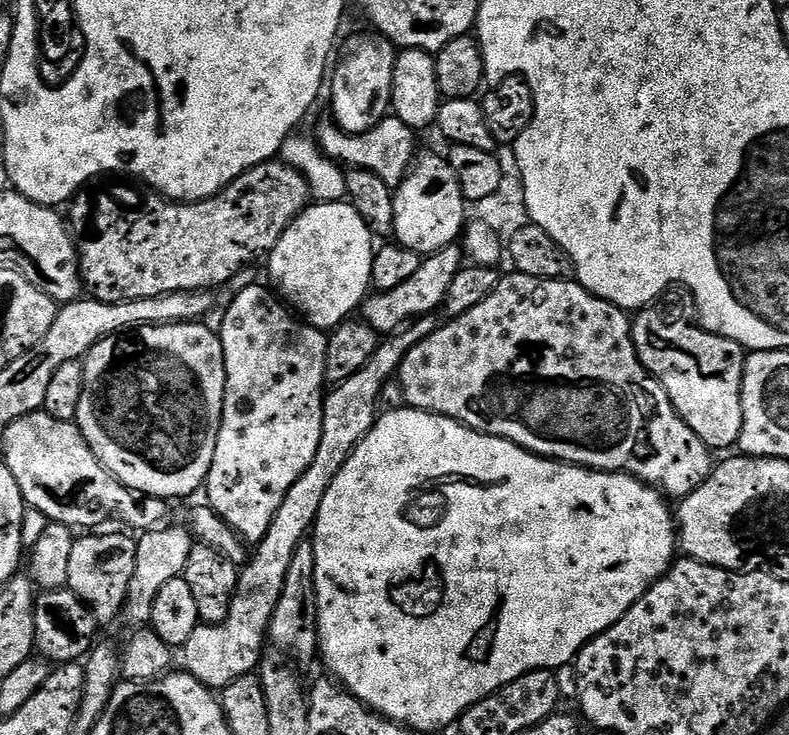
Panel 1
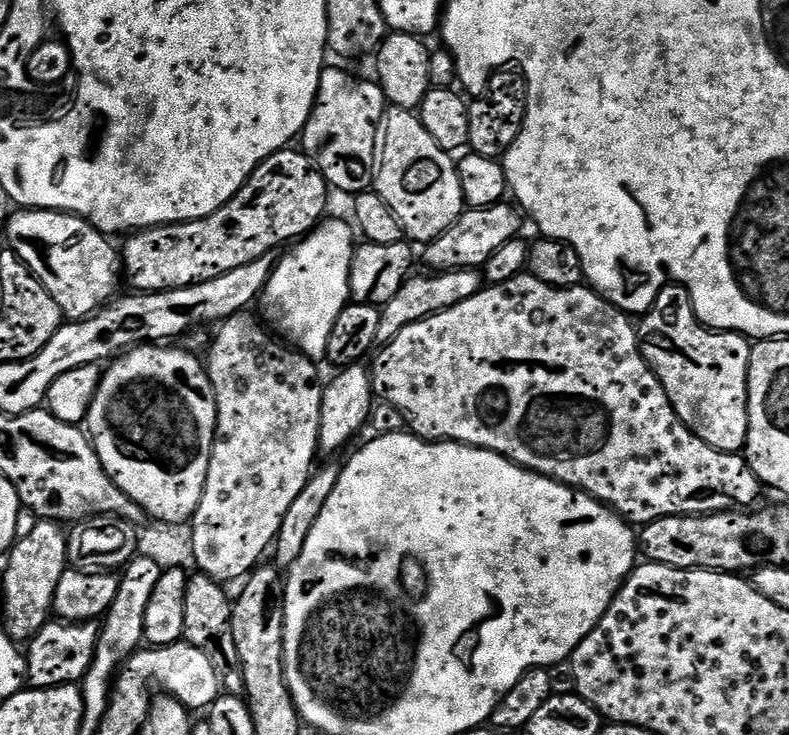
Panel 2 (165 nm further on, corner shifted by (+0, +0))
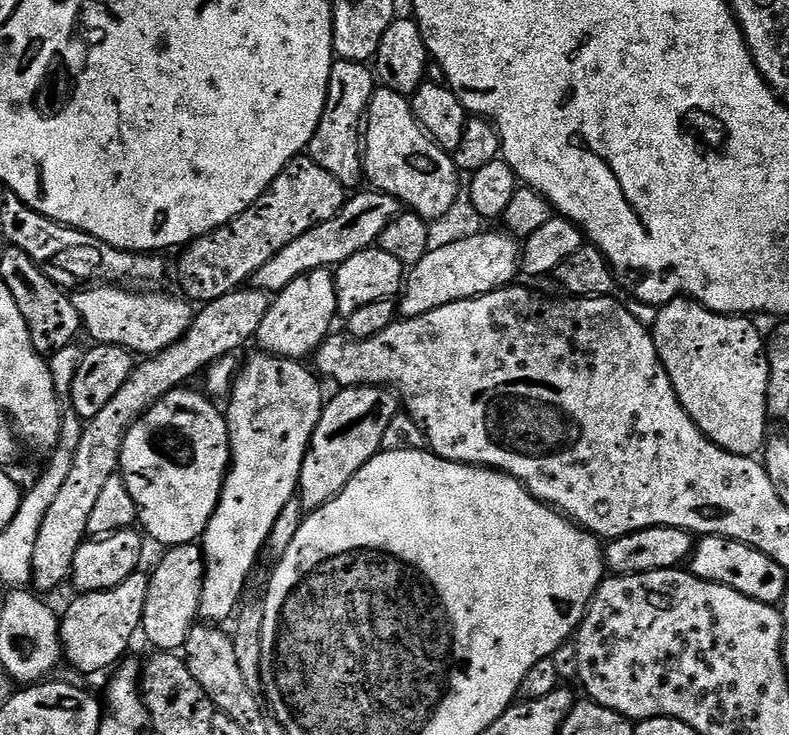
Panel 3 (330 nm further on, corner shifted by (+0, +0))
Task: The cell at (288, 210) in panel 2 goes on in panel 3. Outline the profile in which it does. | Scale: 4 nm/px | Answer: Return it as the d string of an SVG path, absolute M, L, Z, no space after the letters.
M307 154L295 156L284 167L282 174L274 178L270 187L247 210L221 228L193 240L179 253L183 295L192 302L207 302L214 298L222 298L222 294L230 294L234 289L247 285L252 275L262 270L262 266L266 266L266 262L270 262L270 258L274 258L274 254L278 254L282 246L290 246L290 242L306 234L306 230L334 218L334 214L342 210L345 199L346 189L338 182L338 178L334 178L334 174L326 174L326 170L322 170L322 166L318 166L318 162L314 162Z

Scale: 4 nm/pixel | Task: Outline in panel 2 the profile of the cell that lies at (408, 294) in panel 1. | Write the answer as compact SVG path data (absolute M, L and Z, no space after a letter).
M501 202L488 208L468 208L438 238L427 241L426 264L433 273L453 272L454 270L483 269L484 263L491 258L494 250L502 250L506 242L517 239L520 233L522 212L515 203Z

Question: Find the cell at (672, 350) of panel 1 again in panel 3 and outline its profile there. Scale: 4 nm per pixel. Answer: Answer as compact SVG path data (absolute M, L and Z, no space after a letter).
M677 298L659 309L657 322L650 328L650 331L652 333L652 340L656 344L656 349L660 355L660 361L664 363L666 374L670 374L670 382L674 386L674 390L686 410L686 414L690 414L690 418L708 436L709 440L714 441L722 450L726 450L730 454L738 454L739 456L755 457L763 449L766 437L769 435L768 379L770 378L770 366L768 365L768 349L765 337L760 337L759 330L748 320L751 319L745 318L740 314L712 312L708 308L705 308L703 304L697 304L691 298Z

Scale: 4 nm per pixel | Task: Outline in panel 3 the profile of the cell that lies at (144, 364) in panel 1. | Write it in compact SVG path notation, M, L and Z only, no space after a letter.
M181 386L167 392L153 408L134 422L134 426L128 428L122 442L119 471L130 490L130 498L134 498L136 503L139 527L149 541L157 540L163 546L195 544L203 537L220 501L220 491L232 459L225 413L221 409L219 412L203 391L191 392L190 389Z

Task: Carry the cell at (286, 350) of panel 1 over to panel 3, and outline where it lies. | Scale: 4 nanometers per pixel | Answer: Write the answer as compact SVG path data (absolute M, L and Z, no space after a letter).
M256 350L245 364L243 361L239 365L236 381L232 384L230 399L227 401L228 408L226 407L232 459L220 491L220 501L202 537L204 585L200 599L201 621L220 626L225 623L223 620L231 621L237 615L236 607L244 596L248 575L251 574L260 552L262 556L265 551L270 530L274 530L274 522L278 522L282 506L286 506L286 502L297 495L302 462L306 458L312 435L318 426L318 418L326 403L326 395L320 389L321 377L306 365L307 363L298 360L289 360L287 356L274 356L263 350Z

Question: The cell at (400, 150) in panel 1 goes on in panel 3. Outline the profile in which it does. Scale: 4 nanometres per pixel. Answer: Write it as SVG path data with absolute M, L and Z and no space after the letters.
M337 59L330 70L330 82L326 86L326 106L322 110L322 118L318 122L318 130L314 130L314 138L309 142L306 149L307 155L312 157L326 174L334 174L338 182L346 190L352 190L359 180L365 179L364 158L362 155L362 125L366 120L368 103L372 93L376 91L378 81L374 75L373 69L367 63L359 64L349 60Z

